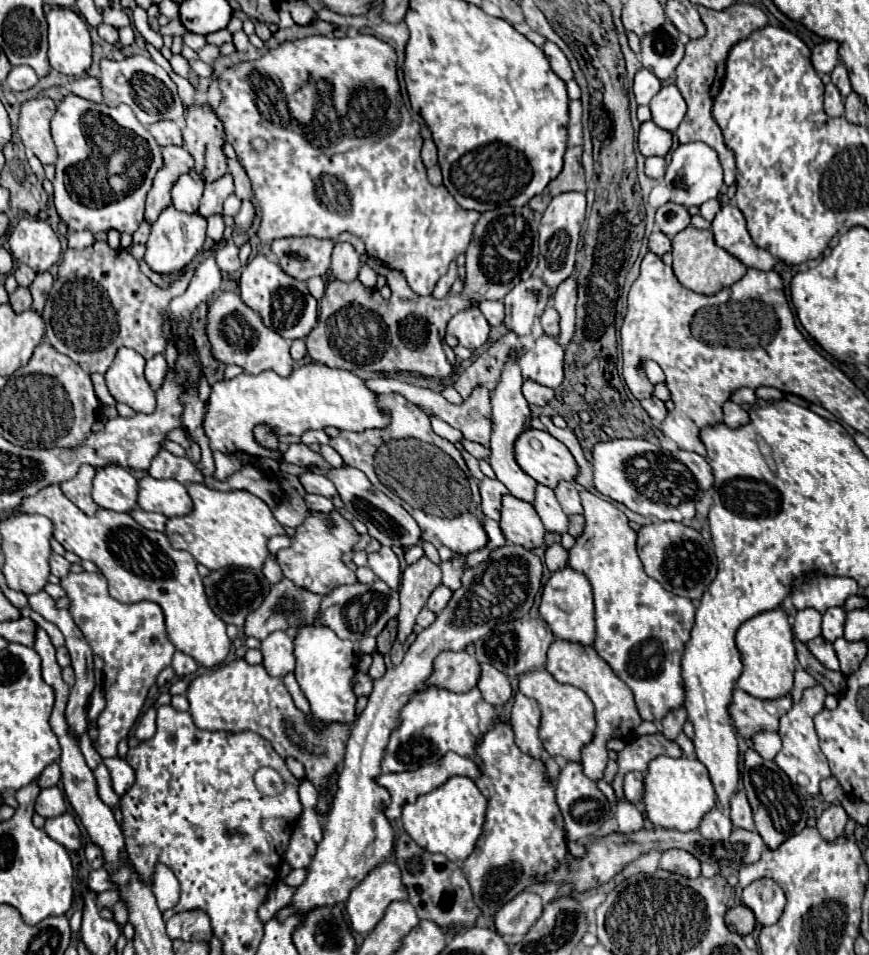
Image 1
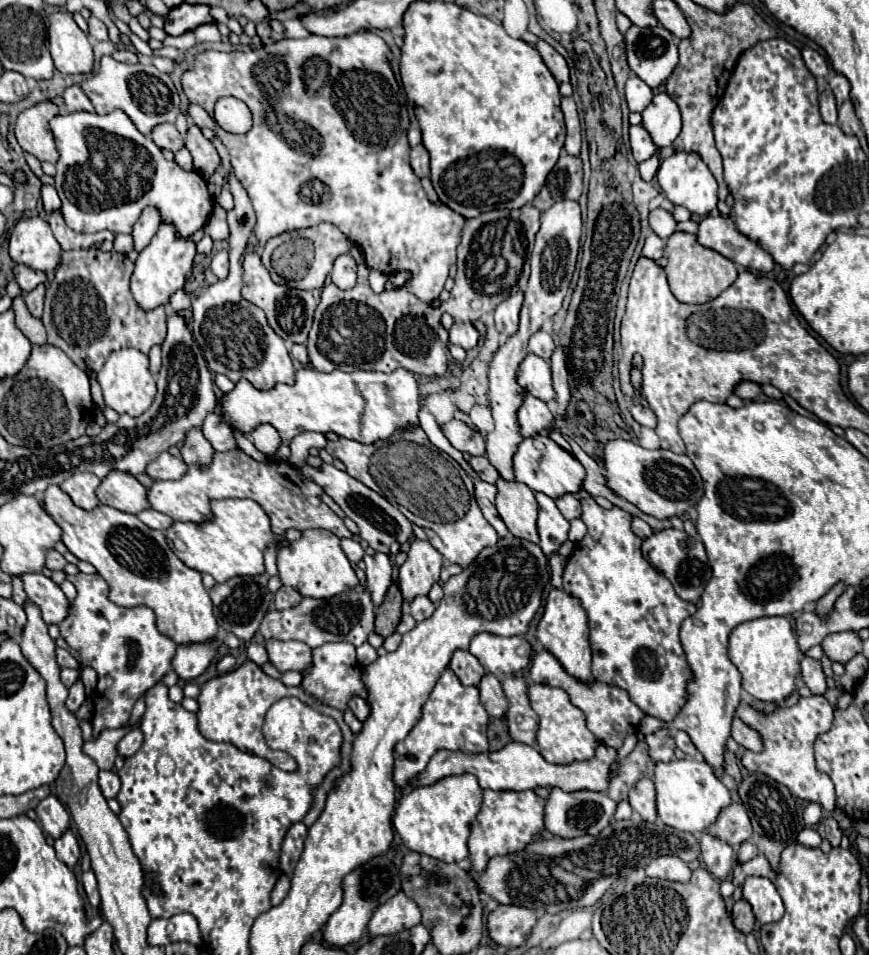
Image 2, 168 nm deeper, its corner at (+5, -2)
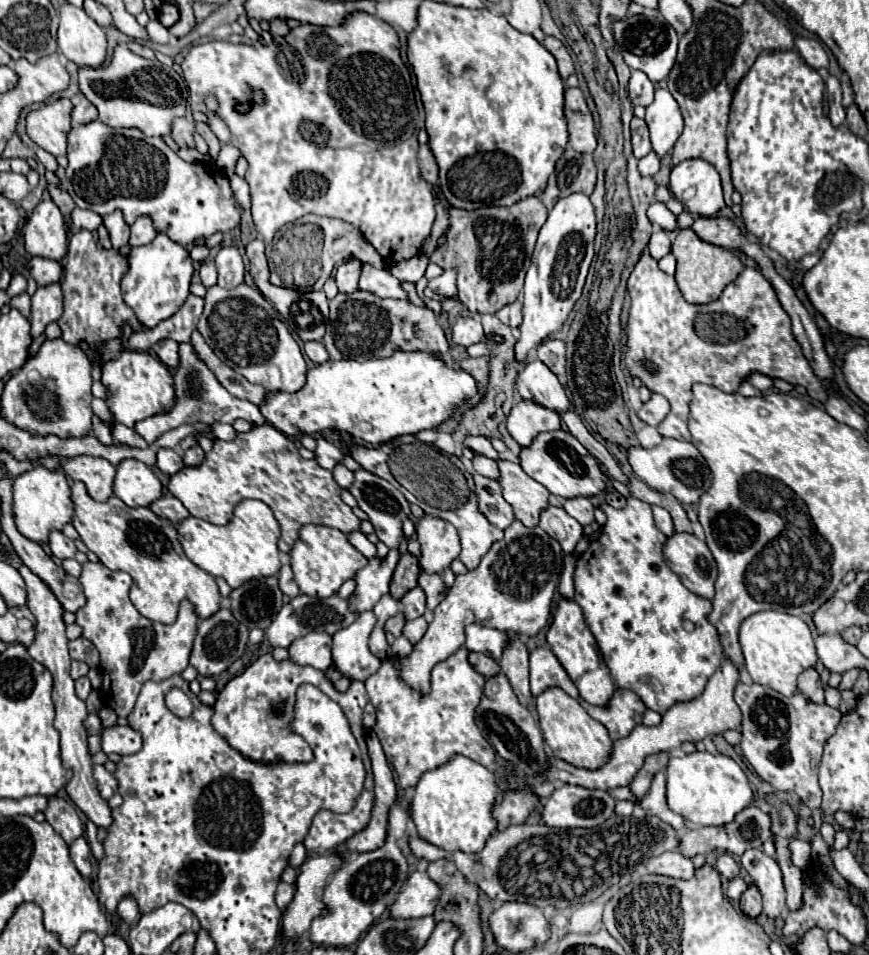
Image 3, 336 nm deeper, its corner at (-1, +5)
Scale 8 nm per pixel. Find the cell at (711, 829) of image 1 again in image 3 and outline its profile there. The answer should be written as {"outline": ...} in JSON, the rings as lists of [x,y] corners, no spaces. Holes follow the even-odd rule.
{"outline":[[[722,854],[722,856],[718,858],[718,872],[720,872],[724,878],[734,880],[734,878],[740,876],[740,866],[738,866],[738,862],[736,862],[730,854]]]}

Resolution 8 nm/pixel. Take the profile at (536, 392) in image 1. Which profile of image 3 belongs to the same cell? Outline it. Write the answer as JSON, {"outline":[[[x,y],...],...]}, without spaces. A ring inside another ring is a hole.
{"outline":[[[520,400],[510,416],[508,416],[508,432],[510,436],[522,446],[530,446],[532,440],[544,432],[544,430],[558,430],[560,424],[560,416],[554,410],[548,410],[540,404],[536,404],[534,400]]]}

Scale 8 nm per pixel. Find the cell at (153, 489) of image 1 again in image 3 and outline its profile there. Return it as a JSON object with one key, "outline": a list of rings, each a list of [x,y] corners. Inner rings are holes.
{"outline":[[[272,424],[254,426],[250,432],[238,434],[232,442],[216,440],[204,464],[174,474],[168,490],[192,516],[220,526],[232,520],[236,504],[246,498],[268,504],[282,528],[282,552],[292,550],[304,524],[330,526],[344,534],[360,530],[360,520],[352,508],[342,502],[342,488],[332,478],[332,472],[318,466],[316,460],[304,460],[294,442]]]}

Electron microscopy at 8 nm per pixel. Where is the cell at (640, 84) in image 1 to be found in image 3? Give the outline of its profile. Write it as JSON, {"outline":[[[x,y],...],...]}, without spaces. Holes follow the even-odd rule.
{"outline":[[[632,70],[632,76],[630,76],[630,84],[628,84],[628,90],[630,90],[630,100],[632,104],[640,104],[640,106],[648,106],[652,100],[654,100],[654,84],[648,80],[648,76],[640,70]]]}

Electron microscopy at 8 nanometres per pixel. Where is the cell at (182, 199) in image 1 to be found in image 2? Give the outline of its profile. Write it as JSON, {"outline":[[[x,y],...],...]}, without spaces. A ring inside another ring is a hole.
{"outline":[[[86,111],[64,113],[52,119],[50,129],[60,153],[54,187],[62,201],[60,213],[70,229],[80,233],[96,233],[102,229],[132,233],[134,223],[148,205],[158,207],[162,219],[174,223],[182,237],[192,237],[204,227],[212,211],[212,199],[204,177],[196,171],[184,171],[176,161],[166,161],[156,143],[144,137],[124,111],[112,111],[108,115]],[[88,133],[100,133],[98,151],[88,145]],[[92,155],[104,155],[106,169],[100,169],[100,165],[84,169],[88,161],[92,163]]]}

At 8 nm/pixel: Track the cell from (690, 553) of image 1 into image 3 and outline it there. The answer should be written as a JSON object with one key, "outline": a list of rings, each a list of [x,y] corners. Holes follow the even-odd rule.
{"outline":[[[676,532],[664,544],[664,558],[670,562],[670,570],[678,574],[690,592],[708,600],[714,598],[716,562],[704,540],[694,534]]]}

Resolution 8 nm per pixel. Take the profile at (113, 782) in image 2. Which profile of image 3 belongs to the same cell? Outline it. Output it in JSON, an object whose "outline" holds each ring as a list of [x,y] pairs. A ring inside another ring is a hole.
{"outline":[[[92,766],[92,774],[94,774],[94,780],[96,780],[96,788],[100,792],[100,796],[104,800],[112,798],[118,790],[118,782],[116,778],[112,776],[112,772],[108,772],[104,766]]]}

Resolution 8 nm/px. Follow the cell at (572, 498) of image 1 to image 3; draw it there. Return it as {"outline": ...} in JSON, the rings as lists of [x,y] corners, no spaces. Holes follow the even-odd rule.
{"outline":[[[568,498],[568,500],[562,500],[562,506],[582,526],[590,526],[594,522],[594,506],[588,498]]]}

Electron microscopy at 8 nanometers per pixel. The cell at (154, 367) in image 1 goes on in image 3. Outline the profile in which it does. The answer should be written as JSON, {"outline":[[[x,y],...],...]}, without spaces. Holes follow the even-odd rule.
{"outline":[[[160,340],[152,346],[152,350],[158,354],[158,358],[170,366],[170,368],[176,368],[178,366],[178,342],[174,340]]]}

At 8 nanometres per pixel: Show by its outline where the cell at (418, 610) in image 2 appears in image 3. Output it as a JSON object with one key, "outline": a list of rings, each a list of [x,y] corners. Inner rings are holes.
{"outline":[[[420,586],[412,588],[410,592],[406,592],[406,596],[402,596],[402,606],[404,606],[404,618],[406,620],[414,620],[420,618],[426,610],[426,594]]]}

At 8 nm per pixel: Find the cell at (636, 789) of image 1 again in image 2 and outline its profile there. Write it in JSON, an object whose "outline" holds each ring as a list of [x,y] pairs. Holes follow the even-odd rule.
{"outline":[[[640,779],[628,793],[628,803],[634,811],[638,811],[646,821],[656,821],[656,805],[654,805],[654,783],[650,779]]]}

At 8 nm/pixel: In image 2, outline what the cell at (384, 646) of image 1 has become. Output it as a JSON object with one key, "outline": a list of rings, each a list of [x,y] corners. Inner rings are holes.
{"outline":[[[394,581],[386,593],[384,603],[376,611],[376,633],[388,637],[396,631],[396,625],[402,617],[402,603],[404,603],[402,593],[398,589],[398,583]]]}

